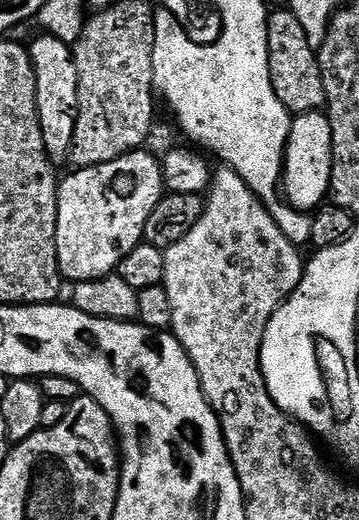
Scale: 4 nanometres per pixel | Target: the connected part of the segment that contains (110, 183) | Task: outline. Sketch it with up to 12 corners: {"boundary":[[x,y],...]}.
{"boundary":[[148,150],[76,168],[56,194],[65,281],[101,280],[166,194]]}

